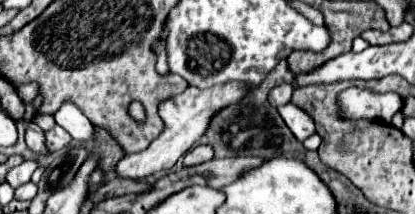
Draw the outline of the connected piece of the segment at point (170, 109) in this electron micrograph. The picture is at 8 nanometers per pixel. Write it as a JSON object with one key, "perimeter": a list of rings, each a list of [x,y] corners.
{"perimeter":[[[226,83],[226,85],[214,85],[210,89],[198,89],[198,87],[188,87],[184,93],[180,93],[178,97],[172,97],[168,101],[164,101],[160,105],[160,117],[164,119],[164,131],[162,135],[150,143],[148,149],[140,151],[140,153],[132,153],[126,155],[118,165],[116,171],[120,177],[132,177],[132,179],[140,179],[158,171],[168,171],[176,165],[176,161],[202,137],[202,133],[206,131],[210,119],[214,117],[214,113],[218,113],[220,109],[224,109],[226,105],[232,105],[236,101],[240,101],[246,95],[248,87],[242,83]]]}

